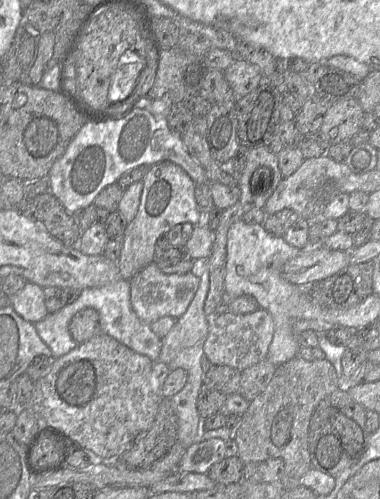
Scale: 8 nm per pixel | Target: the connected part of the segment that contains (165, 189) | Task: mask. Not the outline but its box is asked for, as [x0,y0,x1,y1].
[118,161,204,279]

